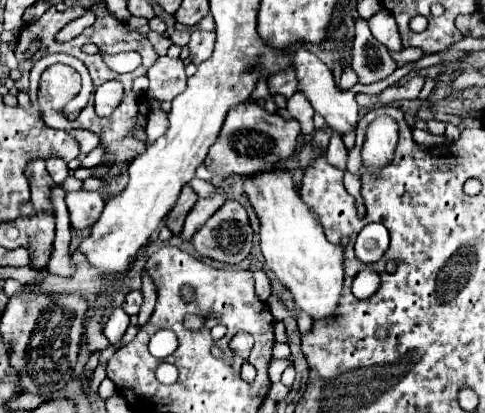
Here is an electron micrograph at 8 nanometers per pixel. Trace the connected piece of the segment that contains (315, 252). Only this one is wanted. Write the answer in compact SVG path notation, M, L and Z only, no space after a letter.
M284 165L272 167L272 171L260 171L260 175L248 177L244 189L260 219L260 249L266 265L292 293L296 309L312 319L336 317L344 281L344 249L326 239L320 221L308 213L294 189L292 175Z

